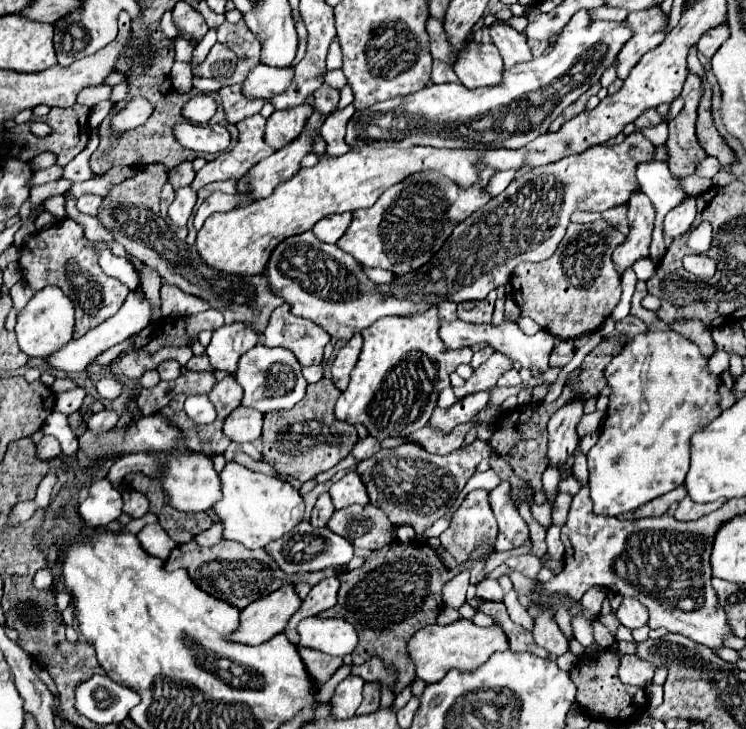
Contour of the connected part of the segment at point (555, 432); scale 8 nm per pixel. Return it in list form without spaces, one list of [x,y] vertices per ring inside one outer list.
[[[573,400],[561,410],[557,410],[549,420],[549,446],[547,446],[547,458],[549,466],[559,468],[569,454],[577,448],[579,436],[575,432],[577,422],[583,416],[583,404],[581,400]]]

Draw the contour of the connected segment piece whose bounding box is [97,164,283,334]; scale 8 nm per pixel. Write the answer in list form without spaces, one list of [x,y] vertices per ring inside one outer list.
[[[151,164],[141,168],[137,176],[125,180],[123,184],[113,186],[111,194],[103,198],[103,204],[97,216],[99,222],[113,232],[115,240],[121,242],[129,254],[137,256],[141,262],[157,270],[163,282],[175,284],[183,292],[209,302],[211,308],[219,310],[225,316],[227,324],[247,322],[253,326],[257,334],[263,334],[271,312],[283,304],[283,298],[275,296],[275,292],[269,288],[269,282],[263,274],[239,276],[239,274],[217,272],[215,268],[207,266],[199,258],[199,252],[195,250],[195,246],[181,242],[175,236],[173,228],[159,216],[159,198],[165,182],[167,182],[167,170],[161,164]]]

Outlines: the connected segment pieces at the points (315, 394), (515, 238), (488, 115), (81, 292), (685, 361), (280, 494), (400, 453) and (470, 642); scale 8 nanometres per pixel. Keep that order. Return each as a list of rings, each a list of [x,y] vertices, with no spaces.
[[[321,378],[307,386],[305,398],[291,410],[273,412],[263,416],[263,454],[261,462],[273,464],[275,472],[297,478],[301,482],[313,480],[317,474],[333,468],[339,460],[351,454],[351,446],[357,442],[355,426],[335,418],[333,408],[341,396],[329,378]]]
[[[647,110],[641,118],[634,122],[635,132],[625,138],[619,146],[591,146],[589,150],[561,158],[559,162],[533,168],[525,172],[523,176],[517,176],[509,188],[491,198],[481,210],[471,214],[465,222],[461,222],[455,232],[449,236],[449,240],[443,244],[443,248],[431,258],[429,264],[425,264],[419,272],[405,274],[401,278],[395,278],[393,284],[383,284],[381,288],[397,298],[407,298],[413,302],[429,302],[437,304],[443,300],[451,302],[467,302],[467,300],[483,300],[491,290],[495,290],[501,284],[507,284],[513,268],[519,262],[541,262],[553,256],[559,242],[565,236],[565,228],[569,224],[569,218],[575,210],[591,210],[591,212],[605,212],[615,206],[623,206],[629,202],[631,194],[639,192],[641,186],[635,178],[635,170],[639,164],[649,162],[653,158],[655,146],[643,136],[643,128],[657,126],[661,122],[657,110]]]
[[[579,10],[559,32],[557,42],[553,42],[553,48],[547,56],[519,62],[519,66],[503,70],[511,72],[511,78],[503,78],[499,86],[469,90],[459,82],[427,84],[415,94],[377,102],[351,116],[345,142],[351,148],[435,146],[469,150],[517,150],[535,140],[539,134],[549,132],[551,122],[601,80],[603,70],[615,62],[619,50],[629,38],[631,28],[627,22],[593,20],[587,10]]]
[[[71,218],[55,222],[55,226],[33,234],[23,246],[19,266],[25,282],[37,292],[45,284],[57,284],[75,304],[75,338],[83,336],[91,326],[101,324],[119,310],[119,296],[127,296],[129,288],[117,278],[107,276],[99,266],[97,250],[85,242],[83,226]]]
[[[647,330],[647,332],[643,332],[643,334],[637,334],[631,342],[627,342],[627,344],[623,346],[623,350],[605,366],[607,386],[611,388],[611,394],[609,394],[609,408],[607,408],[607,412],[605,412],[605,422],[603,422],[603,426],[601,426],[599,440],[597,440],[597,444],[595,444],[595,446],[589,450],[589,454],[587,454],[589,488],[591,488],[589,496],[591,496],[591,500],[593,500],[593,512],[595,512],[595,514],[619,516],[619,514],[623,514],[623,512],[637,510],[639,506],[651,502],[653,498],[663,496],[663,494],[667,494],[667,492],[671,492],[671,490],[675,490],[677,486],[683,484],[685,474],[687,474],[687,470],[689,470],[689,440],[691,440],[691,436],[693,436],[697,430],[703,430],[703,426],[707,426],[707,422],[713,422],[713,420],[721,414],[721,408],[719,408],[719,400],[721,400],[721,396],[719,396],[719,386],[721,386],[723,382],[721,382],[719,376],[713,376],[713,374],[709,372],[707,362],[709,362],[709,358],[707,358],[705,354],[701,354],[699,348],[697,348],[691,340],[683,338],[681,334],[677,334],[677,332],[673,332],[673,330],[665,330],[665,332],[661,332],[661,330]]]
[[[227,462],[219,478],[223,496],[215,502],[213,512],[223,524],[223,540],[235,540],[249,550],[257,550],[291,532],[303,520],[305,502],[289,482],[249,470],[237,462]]]
[[[475,440],[471,446],[447,456],[429,454],[417,444],[401,444],[393,450],[379,450],[373,458],[361,460],[357,464],[357,474],[367,486],[369,502],[373,506],[385,510],[395,526],[411,526],[421,534],[453,506],[467,480],[475,474],[477,464],[491,454],[491,446],[483,440]]]
[[[457,620],[447,626],[425,626],[413,634],[413,638],[407,644],[407,656],[411,658],[415,666],[415,678],[423,680],[425,684],[439,682],[451,668],[457,670],[475,670],[477,666],[485,664],[491,654],[499,650],[507,650],[509,642],[505,632],[499,626],[479,628],[469,620]]]

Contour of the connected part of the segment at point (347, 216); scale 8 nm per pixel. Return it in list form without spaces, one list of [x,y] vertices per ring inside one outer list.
[[[351,212],[333,214],[333,216],[319,220],[313,226],[313,234],[327,244],[335,244],[343,236],[343,232],[349,228],[349,224],[351,224]]]

